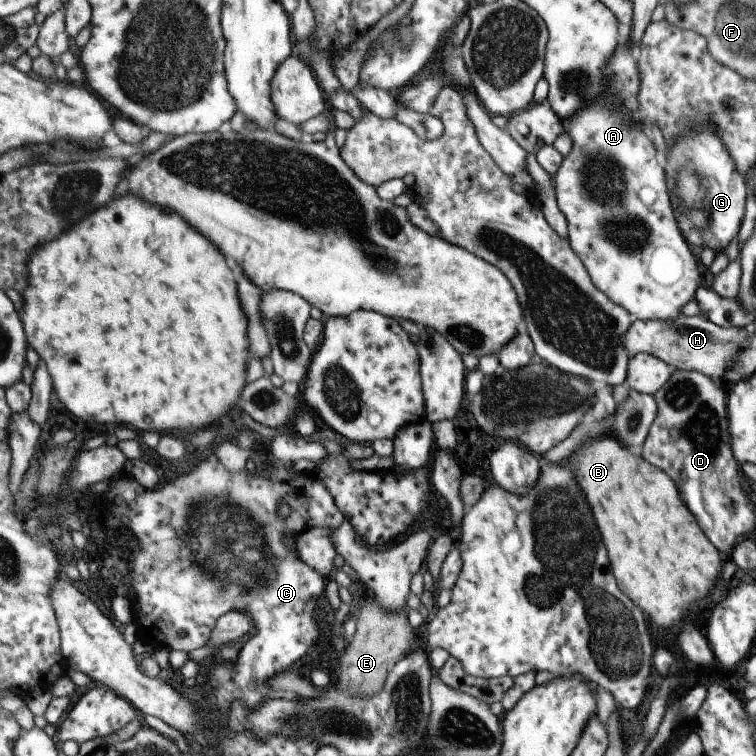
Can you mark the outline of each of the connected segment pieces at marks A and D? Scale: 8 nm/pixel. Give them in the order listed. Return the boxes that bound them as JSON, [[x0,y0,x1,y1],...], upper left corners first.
[[553,36,699,321],[641,369,755,556]]

